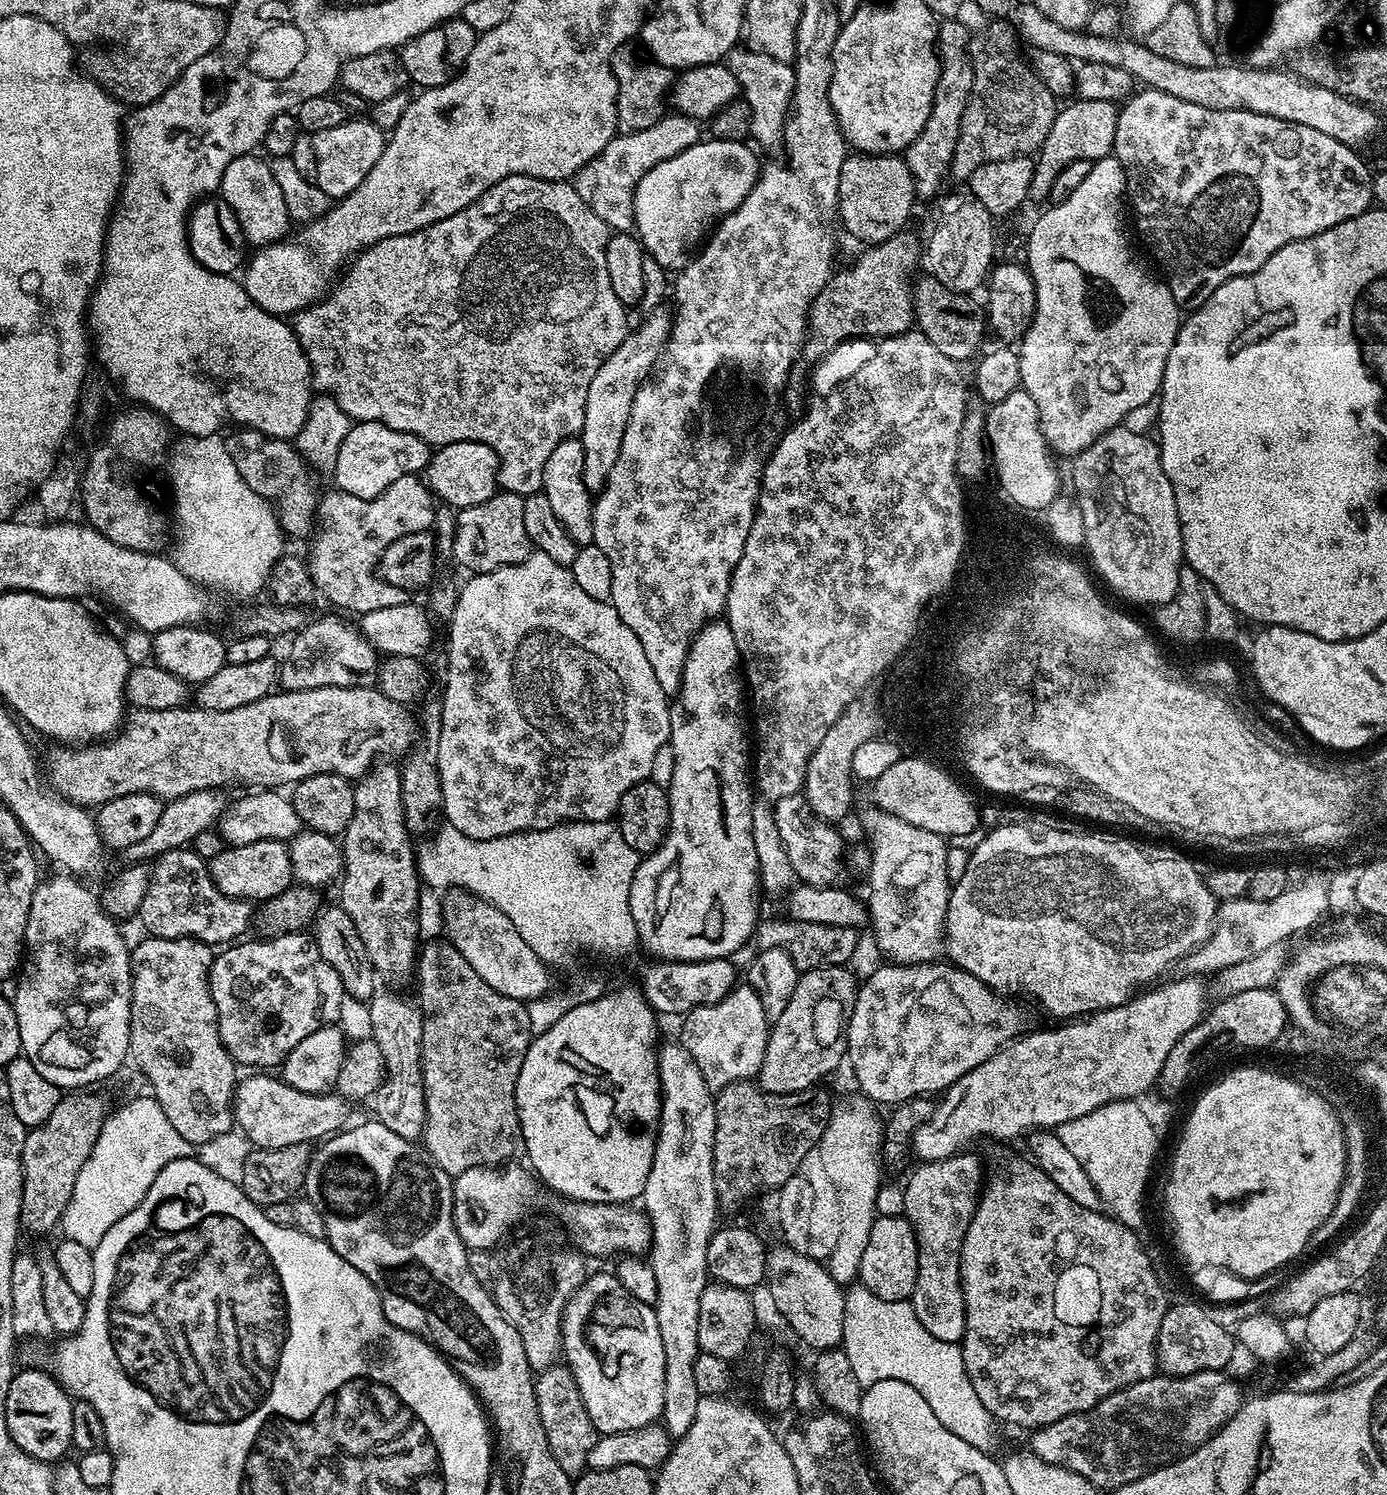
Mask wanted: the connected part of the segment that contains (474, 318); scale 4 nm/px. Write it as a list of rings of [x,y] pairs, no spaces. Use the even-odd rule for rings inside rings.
[[[511,176],[502,182],[498,182],[490,190],[483,192],[470,206],[458,210],[458,214],[454,214],[450,218],[442,218],[438,222],[434,222],[417,232],[402,234],[394,238],[386,238],[382,242],[370,245],[369,248],[365,248],[359,256],[351,261],[350,267],[347,269],[347,272],[349,271],[348,277],[346,277],[346,272],[343,279],[329,291],[323,300],[295,313],[294,331],[298,339],[300,339],[301,346],[304,347],[304,353],[308,355],[315,387],[321,393],[334,397],[341,410],[353,422],[362,420],[382,422],[386,426],[390,426],[390,430],[398,430],[399,432],[414,434],[418,438],[422,438],[429,446],[439,446],[441,444],[449,444],[450,442],[482,442],[486,446],[490,446],[490,450],[494,450],[494,454],[498,454],[500,459],[499,487],[505,492],[513,492],[522,497],[533,496],[535,492],[541,491],[544,487],[543,474],[546,470],[546,462],[550,459],[550,454],[554,454],[554,446],[558,446],[563,440],[579,437],[582,430],[582,422],[586,418],[586,394],[590,390],[590,382],[594,378],[594,374],[598,374],[598,366],[602,366],[605,358],[610,354],[614,354],[614,350],[618,350],[618,346],[630,331],[628,316],[624,313],[627,312],[626,305],[620,301],[618,294],[614,294],[614,286],[610,282],[610,270],[608,269],[609,239],[610,229],[608,224],[602,222],[602,218],[598,218],[598,214],[594,214],[594,210],[590,210],[588,203],[576,193],[576,189],[571,183],[563,180],[539,180],[533,176]]]

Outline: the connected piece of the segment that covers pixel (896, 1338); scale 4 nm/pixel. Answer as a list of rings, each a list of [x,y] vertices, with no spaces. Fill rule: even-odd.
[[[856,1282],[844,1294],[844,1338],[842,1351],[846,1358],[850,1358],[850,1367],[858,1377],[860,1387],[863,1389],[874,1386],[879,1380],[897,1380],[906,1382],[926,1398],[930,1410],[938,1417],[938,1422],[946,1426],[958,1438],[970,1442],[975,1448],[987,1449],[988,1443],[996,1436],[997,1425],[994,1423],[990,1410],[982,1406],[978,1400],[978,1393],[970,1384],[966,1374],[966,1366],[962,1360],[962,1350],[959,1344],[942,1342],[942,1338],[934,1338],[922,1322],[914,1314],[914,1306],[908,1300],[883,1300],[878,1298],[866,1285]]]

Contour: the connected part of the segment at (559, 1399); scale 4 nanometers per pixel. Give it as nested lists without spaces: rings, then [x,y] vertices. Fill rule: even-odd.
[[[557,1362],[553,1368],[539,1373],[535,1377],[534,1383],[536,1385],[538,1414],[542,1418],[542,1430],[546,1430],[546,1442],[550,1442],[550,1454],[554,1454],[554,1462],[558,1462],[558,1466],[562,1466],[566,1475],[575,1478],[588,1468],[590,1450],[594,1450],[594,1442],[598,1439],[594,1422],[590,1422],[590,1414],[586,1414],[586,1406],[582,1402],[578,1382],[569,1368],[563,1363]]]

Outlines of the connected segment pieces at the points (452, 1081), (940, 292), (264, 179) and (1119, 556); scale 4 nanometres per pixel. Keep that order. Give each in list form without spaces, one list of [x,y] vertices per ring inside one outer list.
[[[443,939],[432,940],[425,948],[423,945],[419,949],[414,969],[415,979],[420,979],[418,1005],[423,1016],[421,1073],[424,1076],[425,1124],[422,1146],[430,1154],[430,1158],[434,1158],[434,1162],[438,1162],[438,1166],[442,1166],[442,1170],[446,1170],[448,1176],[455,1178],[458,1174],[462,1174],[471,1168],[494,1168],[507,1165],[509,1162],[515,1161],[512,1159],[515,1158],[516,1152],[518,1154],[524,1152],[522,1126],[516,1109],[516,1083],[518,1082],[518,1070],[522,1070],[522,1058],[526,1058],[526,1050],[532,1044],[534,1033],[530,1026],[527,1003],[523,1000],[506,998],[506,994],[498,994],[498,990],[490,990],[490,986],[486,986],[486,982],[482,982],[482,978],[478,978],[478,974],[474,974],[474,966],[470,966],[470,962],[466,962],[466,958],[462,958],[462,954],[458,954],[458,950],[452,945],[451,939]]]
[[[931,274],[921,275],[914,284],[914,324],[915,327],[946,354],[946,358],[957,362],[965,362],[976,351],[981,351],[980,343],[986,332],[985,309],[972,300],[971,295],[956,293],[948,289]]]
[[[249,154],[230,162],[218,189],[219,195],[234,210],[244,231],[244,238],[252,246],[275,244],[277,240],[285,239],[289,235],[288,224],[290,225],[282,188],[271,172],[269,161],[259,160],[258,157],[259,155]]]
[[[1123,426],[1112,428],[1106,434],[1099,436],[1085,452],[1081,452],[1079,456],[1071,461],[1072,484],[1076,487],[1074,497],[1081,504],[1083,521],[1085,523],[1085,542],[1083,547],[1086,551],[1088,550],[1088,556],[1092,559],[1092,564],[1096,567],[1097,574],[1118,595],[1125,596],[1126,599],[1133,600],[1136,604],[1159,606],[1170,602],[1176,596],[1176,592],[1179,590],[1179,572],[1185,563],[1186,557],[1184,555],[1184,539],[1182,538],[1182,530],[1180,529],[1180,519],[1178,518],[1178,506],[1174,502],[1174,486],[1170,482],[1170,478],[1166,478],[1166,474],[1162,470],[1159,443],[1155,439],[1150,439],[1144,434],[1132,434]]]

